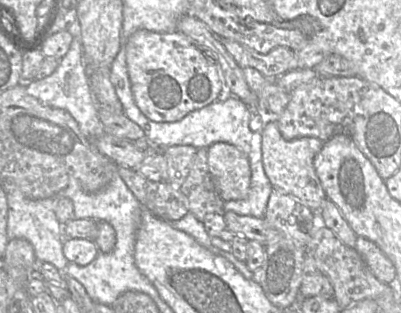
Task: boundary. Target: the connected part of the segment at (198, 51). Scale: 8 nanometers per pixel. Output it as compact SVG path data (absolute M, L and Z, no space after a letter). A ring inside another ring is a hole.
M140 29L131 35L125 44L131 90L136 106L148 119L157 123L176 122L218 100L225 85L219 66L213 58L206 56L206 50L209 49L177 30L158 33Z

